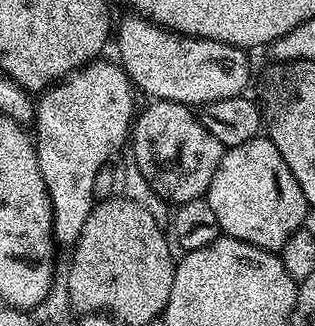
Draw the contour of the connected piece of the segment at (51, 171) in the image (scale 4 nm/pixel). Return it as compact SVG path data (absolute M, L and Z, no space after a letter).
M104 59L90 60L83 68L75 69L69 76L39 93L34 104L36 157L52 203L52 234L60 246L75 245L82 234L82 226L86 226L86 218L90 218L92 205L97 199L96 175L123 144L125 147L129 143L134 113L138 108L137 104L132 102L134 85L124 73L124 69L119 63L112 61L111 64Z

